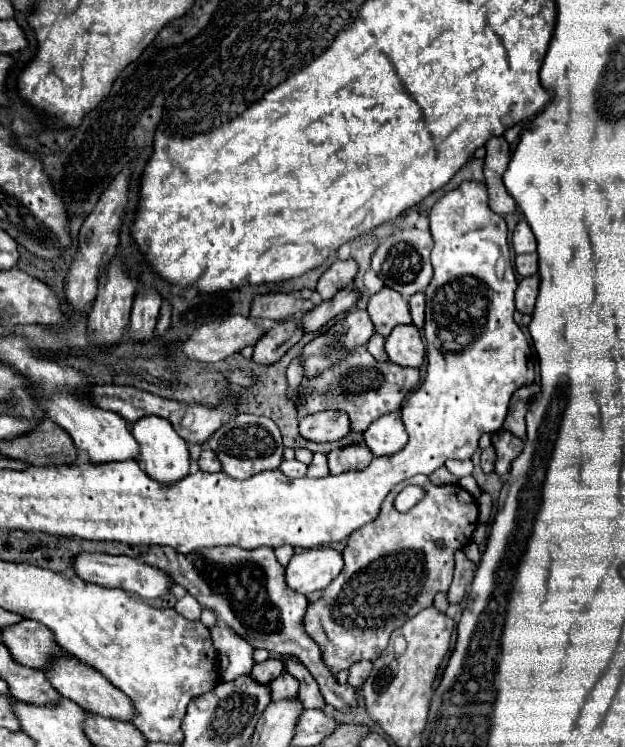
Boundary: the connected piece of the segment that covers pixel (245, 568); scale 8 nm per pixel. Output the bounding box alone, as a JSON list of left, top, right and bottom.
[144,545,356,713]

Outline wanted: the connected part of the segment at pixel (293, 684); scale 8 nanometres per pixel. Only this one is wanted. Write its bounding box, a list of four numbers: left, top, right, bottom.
[270,671,298,701]

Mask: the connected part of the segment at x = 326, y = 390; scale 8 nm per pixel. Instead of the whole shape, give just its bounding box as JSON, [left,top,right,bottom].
[296,347,420,433]

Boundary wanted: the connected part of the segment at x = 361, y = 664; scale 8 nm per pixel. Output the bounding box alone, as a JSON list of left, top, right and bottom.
[348,661,372,689]

